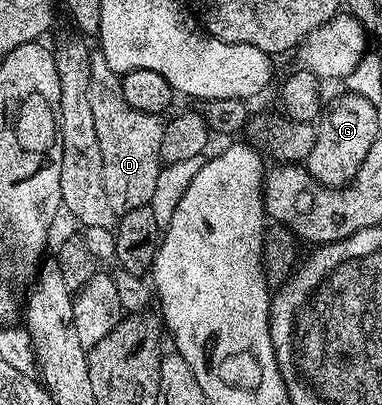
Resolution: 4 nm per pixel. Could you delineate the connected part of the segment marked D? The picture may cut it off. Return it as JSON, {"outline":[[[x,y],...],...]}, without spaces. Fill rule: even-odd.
{"outline":[[[100,50],[90,51],[91,86],[88,97],[91,115],[95,117],[95,134],[99,138],[99,151],[103,154],[103,191],[111,202],[114,214],[146,207],[157,192],[157,179],[161,176],[163,161],[161,147],[166,121],[127,106],[123,98],[121,76],[103,58]]]}

